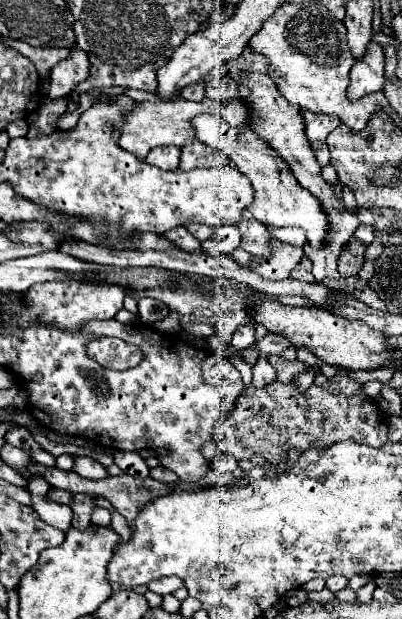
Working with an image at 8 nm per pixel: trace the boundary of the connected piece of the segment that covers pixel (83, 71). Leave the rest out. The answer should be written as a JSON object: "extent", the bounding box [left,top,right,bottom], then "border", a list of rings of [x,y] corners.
{"extent":[47,45,89,97],"border":[[[71,45],[71,53],[67,59],[59,61],[51,69],[51,81],[47,97],[63,97],[73,91],[73,87],[89,77],[89,59],[83,49],[77,49],[77,45]]]}

